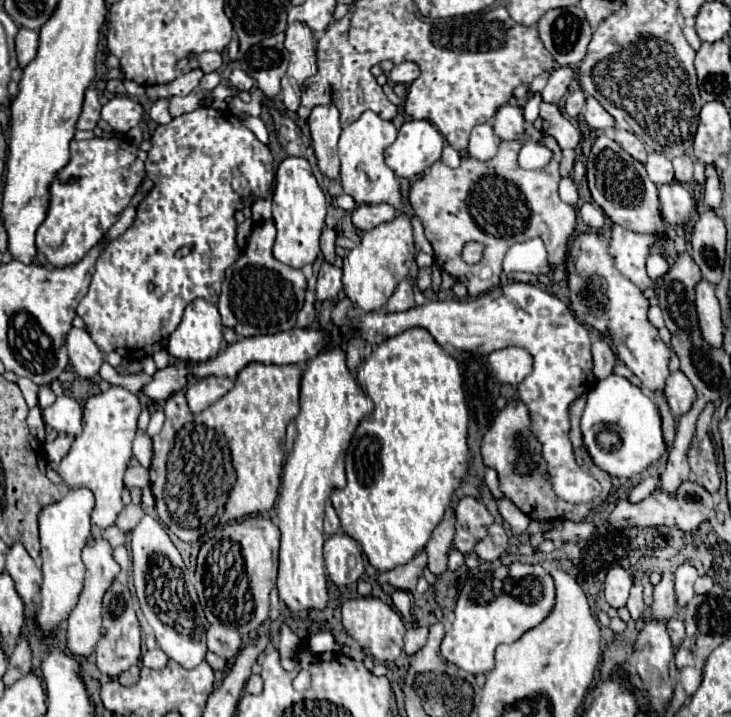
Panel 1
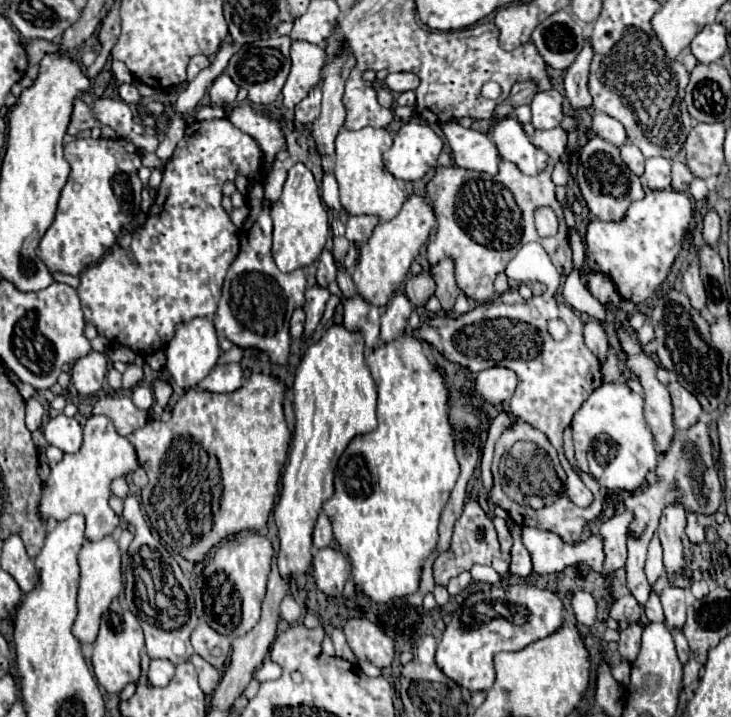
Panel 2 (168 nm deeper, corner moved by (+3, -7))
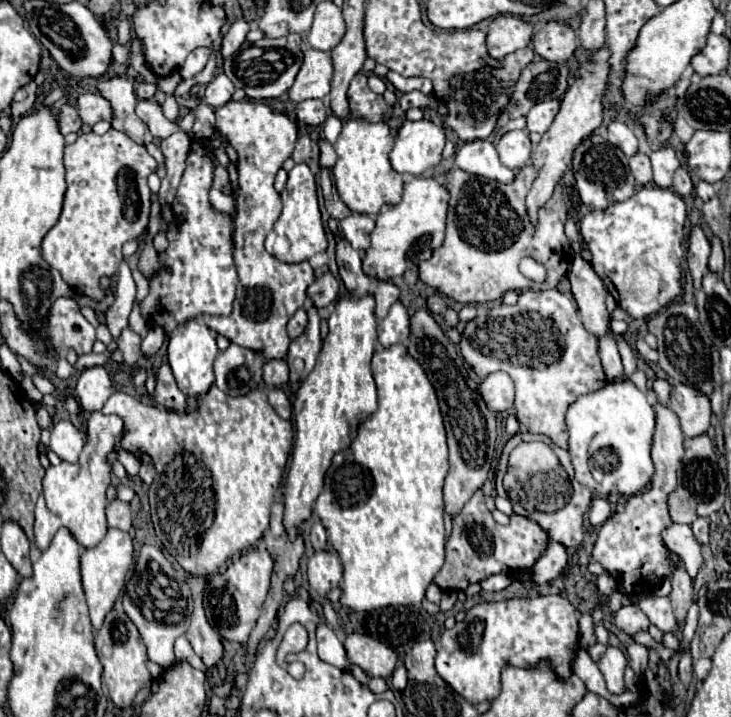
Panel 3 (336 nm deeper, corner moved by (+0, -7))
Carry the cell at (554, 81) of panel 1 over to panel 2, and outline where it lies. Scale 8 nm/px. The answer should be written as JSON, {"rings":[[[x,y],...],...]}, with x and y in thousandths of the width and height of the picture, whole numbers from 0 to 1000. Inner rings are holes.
{"rings":[[[758,124],[733,130],[728,144],[725,144],[731,180],[758,180],[758,177],[763,177],[769,163],[772,163],[769,141],[772,141],[772,135]]]}

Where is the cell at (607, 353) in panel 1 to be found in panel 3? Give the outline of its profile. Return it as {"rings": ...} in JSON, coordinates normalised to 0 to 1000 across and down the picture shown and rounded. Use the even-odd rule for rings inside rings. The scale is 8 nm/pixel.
{"rings":[[[792,356],[784,361],[776,386],[784,400],[784,414],[792,425],[798,456],[822,473],[833,464],[833,437],[828,431],[830,403],[825,400],[825,392],[819,389],[819,384],[814,384],[811,372]]]}

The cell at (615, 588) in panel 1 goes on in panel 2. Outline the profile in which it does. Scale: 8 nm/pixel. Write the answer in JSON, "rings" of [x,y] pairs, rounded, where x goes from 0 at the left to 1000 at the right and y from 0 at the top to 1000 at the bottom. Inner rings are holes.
{"rings":[[[856,830],[856,833],[848,833],[848,835],[843,835],[837,841],[834,861],[843,863],[843,866],[870,869],[878,861],[878,847],[876,847],[876,841],[865,830]]]}

